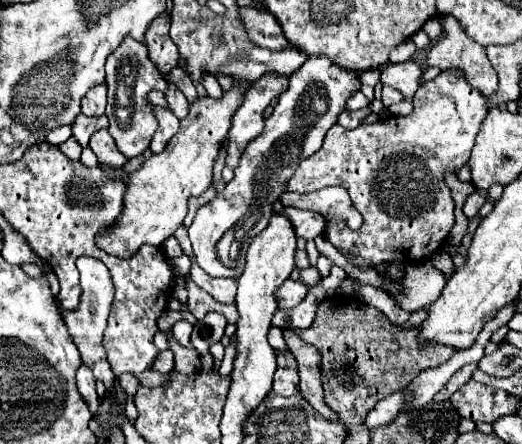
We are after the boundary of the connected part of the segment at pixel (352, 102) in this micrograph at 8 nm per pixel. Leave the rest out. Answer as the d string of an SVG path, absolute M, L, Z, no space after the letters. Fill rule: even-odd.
M358 91L358 93L354 93L354 97L350 97L350 99L348 99L346 109L356 111L356 109L364 109L364 107L368 107L368 105L370 105L370 101L364 97L364 93L362 93L362 91Z

